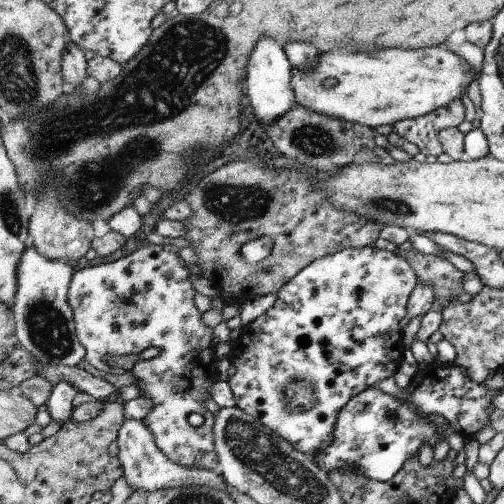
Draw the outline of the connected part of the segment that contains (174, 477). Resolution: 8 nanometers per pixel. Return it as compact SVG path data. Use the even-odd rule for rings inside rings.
M122 419L121 426L118 428L115 442L117 442L118 453L116 455L121 477L124 478L130 490L144 490L145 492L155 492L156 490L167 490L167 488L181 488L181 486L207 486L227 492L226 481L220 476L217 470L208 471L200 468L183 467L167 460L155 446L153 436L149 430L141 424L139 420Z

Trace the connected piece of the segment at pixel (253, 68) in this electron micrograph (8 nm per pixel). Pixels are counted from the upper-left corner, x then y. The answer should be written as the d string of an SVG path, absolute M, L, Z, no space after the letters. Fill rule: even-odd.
M261 36L255 42L255 46L247 58L247 64L245 64L245 94L253 108L255 122L263 130L273 120L277 120L279 116L283 116L287 110L293 107L294 94L289 88L289 80L291 80L291 67L286 53L283 54L281 46L275 44L271 38Z

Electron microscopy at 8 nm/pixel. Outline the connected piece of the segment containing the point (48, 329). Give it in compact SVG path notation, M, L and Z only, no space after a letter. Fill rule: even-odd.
M26 246L15 268L17 292L13 296L12 315L15 338L29 354L41 364L76 366L85 356L85 350L75 336L72 314L67 304L66 292L73 274L71 265L47 260Z

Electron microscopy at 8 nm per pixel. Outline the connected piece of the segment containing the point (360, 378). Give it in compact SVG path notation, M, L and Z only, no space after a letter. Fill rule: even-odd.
M373 245L361 248L351 246L312 260L303 270L297 272L289 282L286 282L276 290L276 299L273 305L249 322L246 327L243 327L241 335L231 342L229 357L231 358L230 364L233 365L235 371L226 380L226 383L229 385L234 400L234 407L252 416L255 420L259 420L265 428L269 428L279 438L283 438L287 444L291 444L293 446L291 450L297 450L297 452L309 454L309 456L315 455L320 450L321 443L332 433L337 412L349 402L349 399L359 394L362 390L371 387L377 381L393 376L402 363L401 356L403 356L403 351L406 347L401 342L402 330L399 329L399 320L405 316L405 306L415 283L417 283L415 274L413 274L411 266L403 258L395 256L391 251L377 249ZM297 384L303 386L303 388L297 388L297 390L305 390L305 396L295 396L293 398L291 390Z

